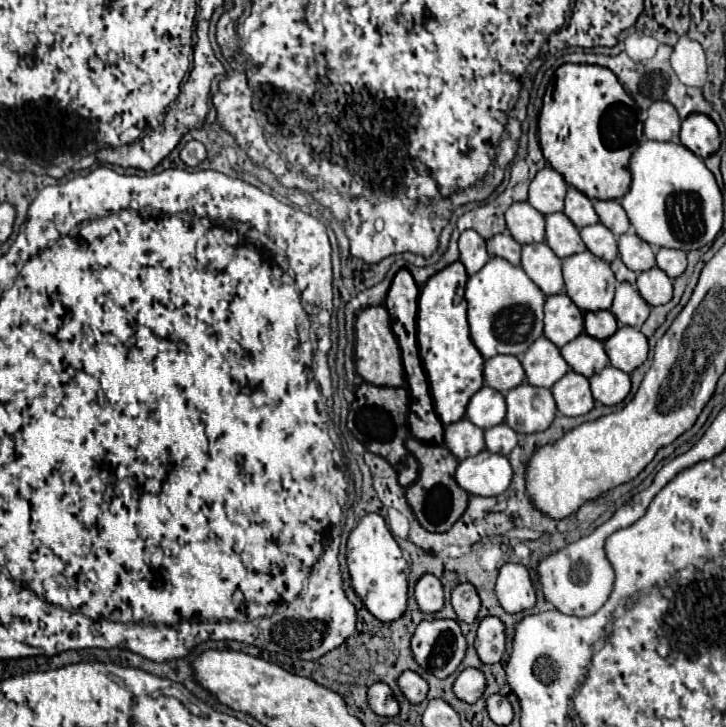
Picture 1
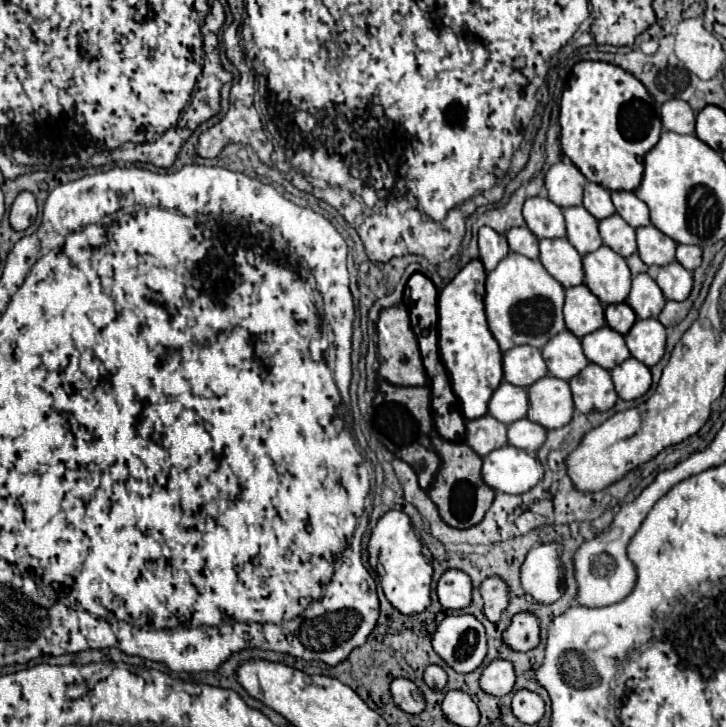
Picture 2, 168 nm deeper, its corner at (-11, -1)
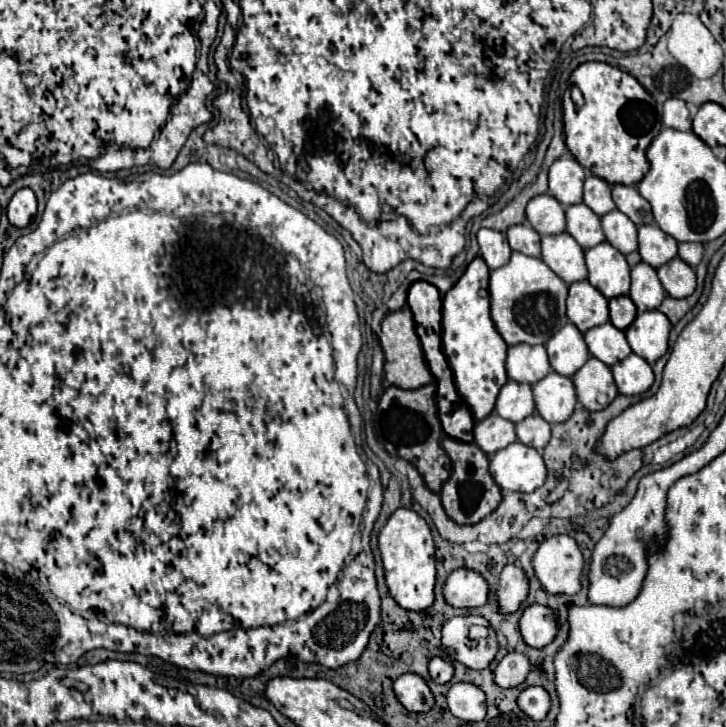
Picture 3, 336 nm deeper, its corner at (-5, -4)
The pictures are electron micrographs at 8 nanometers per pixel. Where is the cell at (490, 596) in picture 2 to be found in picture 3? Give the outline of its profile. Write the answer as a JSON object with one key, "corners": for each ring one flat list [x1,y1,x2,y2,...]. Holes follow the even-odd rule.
{"corners":[[506,565,500,573,498,589,496,589,496,603,498,603,498,613,508,615,514,613,520,603,528,595,528,581,522,573,520,567]]}

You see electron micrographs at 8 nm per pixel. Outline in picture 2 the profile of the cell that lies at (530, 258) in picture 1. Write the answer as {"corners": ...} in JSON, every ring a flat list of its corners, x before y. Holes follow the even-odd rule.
{"corners":[[566,238,540,240,540,262,564,288,584,282,582,256]]}

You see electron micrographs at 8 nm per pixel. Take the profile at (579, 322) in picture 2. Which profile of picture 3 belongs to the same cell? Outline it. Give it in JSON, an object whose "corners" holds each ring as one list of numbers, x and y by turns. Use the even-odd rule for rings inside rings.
{"corners":[[586,281,570,285,566,299,566,315,580,333,586,333,588,329,610,321,606,297,598,289,590,287,590,283]]}

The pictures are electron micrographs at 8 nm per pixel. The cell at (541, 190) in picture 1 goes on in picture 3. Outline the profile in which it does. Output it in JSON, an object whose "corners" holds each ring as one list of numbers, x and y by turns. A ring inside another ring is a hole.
{"corners":[[558,159,548,171,548,193,564,207,582,203,584,167,576,159]]}

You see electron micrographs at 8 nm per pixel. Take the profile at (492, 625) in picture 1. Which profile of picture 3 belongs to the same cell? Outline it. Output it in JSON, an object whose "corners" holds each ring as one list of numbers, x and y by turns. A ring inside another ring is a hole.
{"corners":[[530,605,520,617,520,633,526,645,542,649,556,637,556,617,544,605]]}

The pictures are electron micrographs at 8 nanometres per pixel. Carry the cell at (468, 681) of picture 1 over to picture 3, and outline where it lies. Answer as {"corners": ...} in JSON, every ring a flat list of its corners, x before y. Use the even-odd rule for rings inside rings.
{"corners":[[508,653,502,661,498,661,494,669,494,683,502,689,510,689,520,685,528,675,530,663,522,653]]}

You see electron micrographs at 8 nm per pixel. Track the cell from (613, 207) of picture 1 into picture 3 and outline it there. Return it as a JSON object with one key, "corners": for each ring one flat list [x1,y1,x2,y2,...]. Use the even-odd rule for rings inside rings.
{"corners":[[614,185,612,199,616,203,616,209,622,211,634,225,640,227,654,221,650,205,638,195,638,189,634,185]]}

